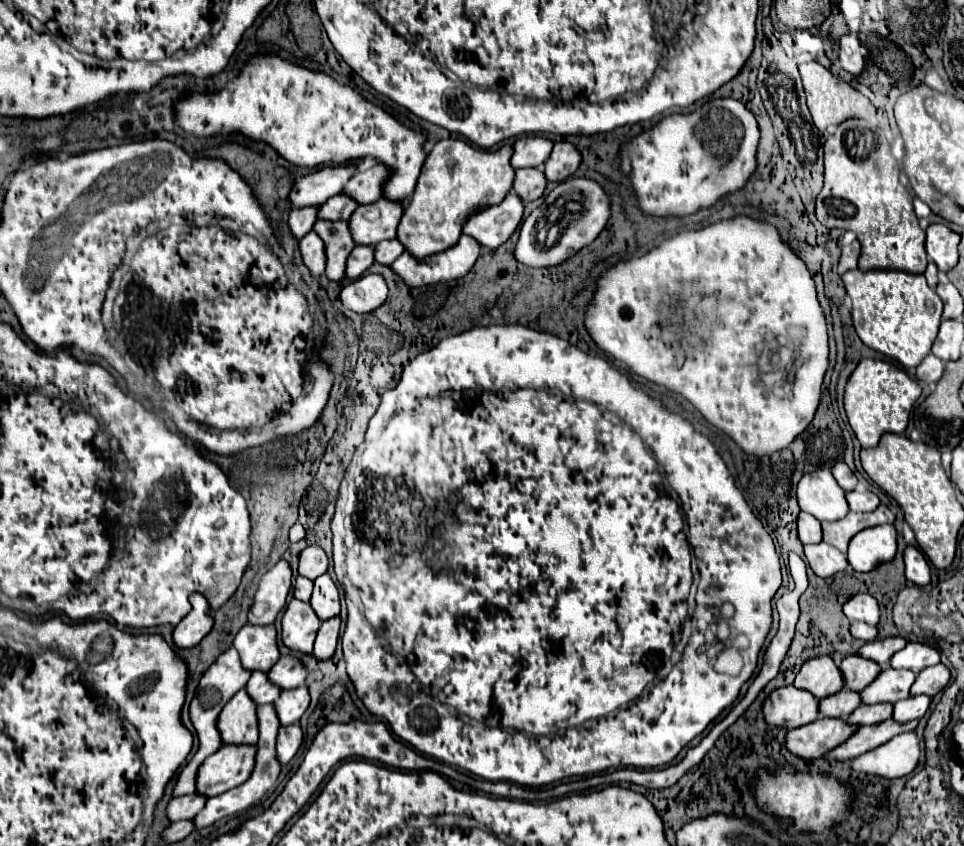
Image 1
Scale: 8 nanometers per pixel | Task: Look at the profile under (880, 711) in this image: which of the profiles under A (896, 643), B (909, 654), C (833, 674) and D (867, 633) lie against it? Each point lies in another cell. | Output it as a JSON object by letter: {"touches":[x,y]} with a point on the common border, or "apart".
{"A":"apart","B":"apart","C":"apart","D":"apart"}

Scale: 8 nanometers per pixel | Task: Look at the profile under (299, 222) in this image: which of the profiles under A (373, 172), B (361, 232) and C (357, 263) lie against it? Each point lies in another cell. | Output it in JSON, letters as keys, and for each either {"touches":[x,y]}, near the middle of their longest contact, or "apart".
{"A":"apart","B":"apart","C":"apart"}

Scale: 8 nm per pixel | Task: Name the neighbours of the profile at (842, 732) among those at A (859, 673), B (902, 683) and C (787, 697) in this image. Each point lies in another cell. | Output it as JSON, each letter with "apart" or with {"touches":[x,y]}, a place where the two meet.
{"A":"apart","B":"apart","C":{"touches":[803,724]}}

